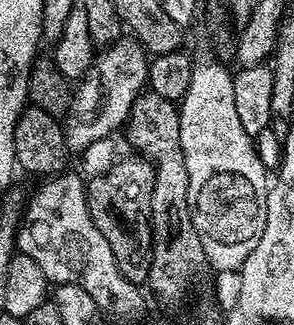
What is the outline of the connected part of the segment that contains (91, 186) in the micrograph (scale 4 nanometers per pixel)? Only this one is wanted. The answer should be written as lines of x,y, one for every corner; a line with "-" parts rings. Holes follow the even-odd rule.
130,155
117,160
102,175
91,178
87,182
88,206
90,207
90,219
94,219
94,227
102,231
106,243
110,243
110,251
114,251
114,263
118,263
118,271
130,279
130,283
143,286
148,280
148,272
152,266
152,228
150,218
142,215
138,207
146,205
146,197
142,197
142,191
150,184
150,175
138,173
132,163
-
128,217
134,223
138,223
138,233
130,233
130,229
124,229
118,225
118,219

